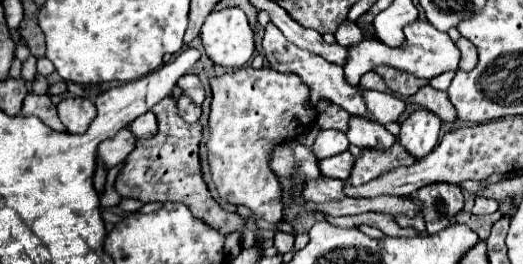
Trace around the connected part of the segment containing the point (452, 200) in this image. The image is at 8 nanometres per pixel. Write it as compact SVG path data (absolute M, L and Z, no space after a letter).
M428 185L416 191L418 201L422 201L422 213L426 221L426 231L430 235L452 225L458 211L464 209L464 195L456 185Z

